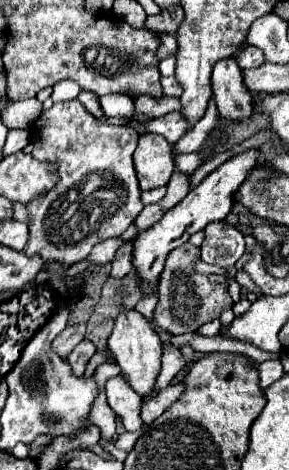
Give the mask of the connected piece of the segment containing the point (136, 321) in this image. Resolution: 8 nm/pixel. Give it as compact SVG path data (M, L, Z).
M135 310L121 312L119 318L115 320L115 328L113 328L113 334L109 336L107 348L113 352L117 364L121 366L121 372L125 372L125 376L129 376L127 384L141 398L153 396L155 394L155 380L161 370L161 342L159 342L159 336L153 332L151 324Z

